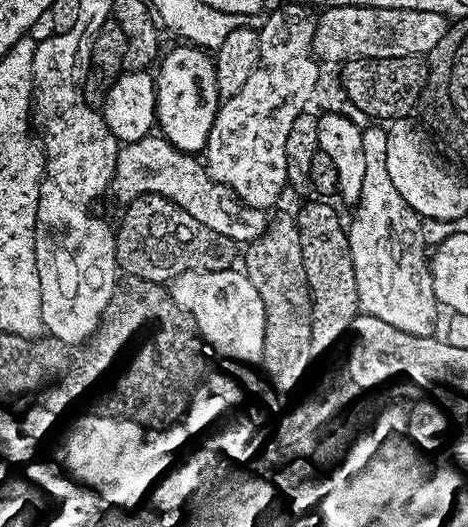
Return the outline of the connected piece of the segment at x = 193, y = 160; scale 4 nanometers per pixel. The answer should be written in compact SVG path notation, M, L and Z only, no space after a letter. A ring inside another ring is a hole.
M151 133L140 141L119 146L112 195L122 205L141 195L159 195L184 209L184 213L192 213L192 217L196 217L200 225L208 225L208 229L224 233L224 237L239 245L253 243L266 232L268 226L266 211L246 206L235 191L213 179L201 158L189 151L176 149L176 145L172 145L158 133Z

